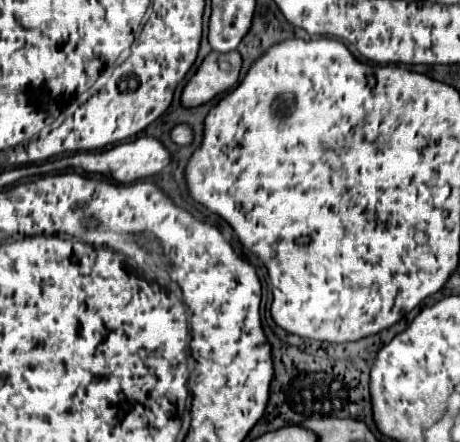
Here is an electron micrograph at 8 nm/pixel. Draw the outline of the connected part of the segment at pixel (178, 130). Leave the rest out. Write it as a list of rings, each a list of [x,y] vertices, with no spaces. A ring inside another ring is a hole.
[[[177,125],[173,131],[171,131],[171,139],[177,143],[177,145],[189,145],[193,143],[193,129],[189,125]]]

